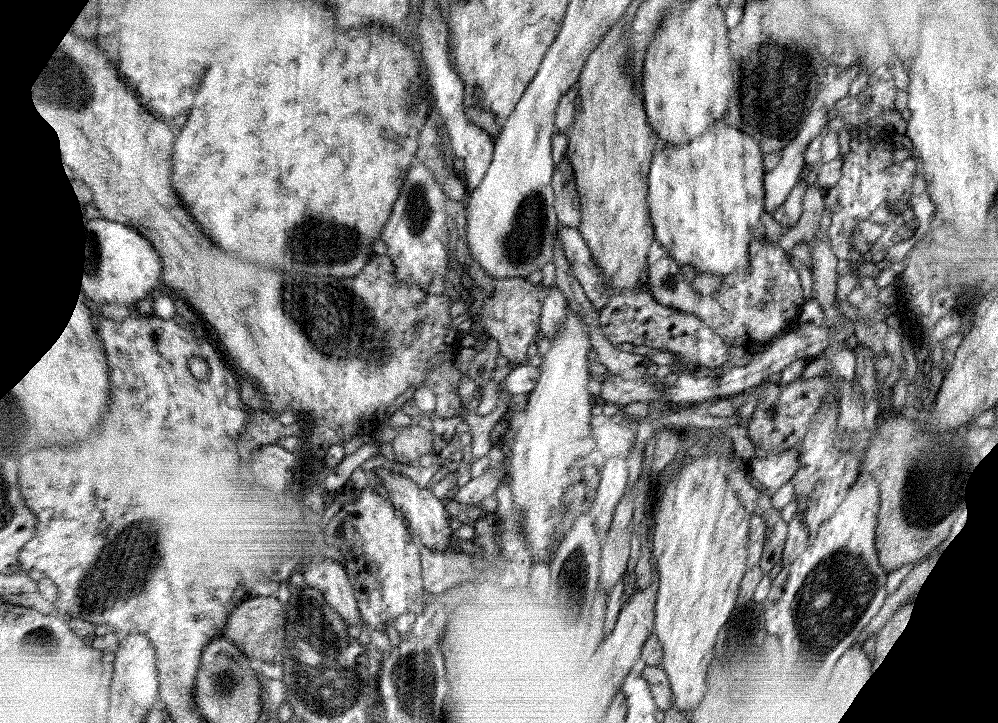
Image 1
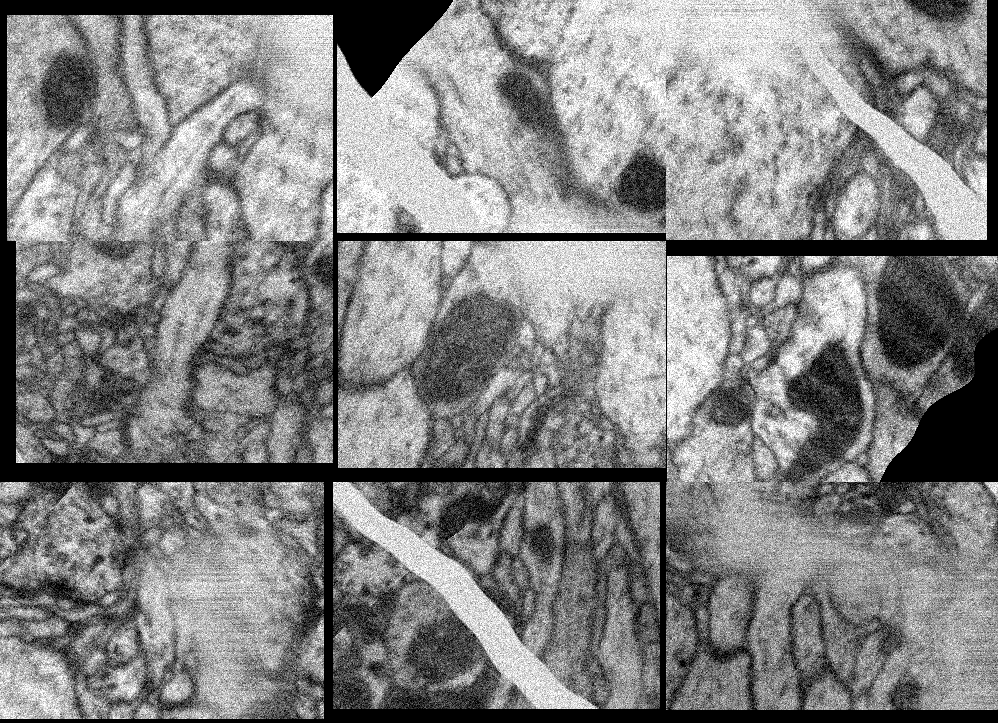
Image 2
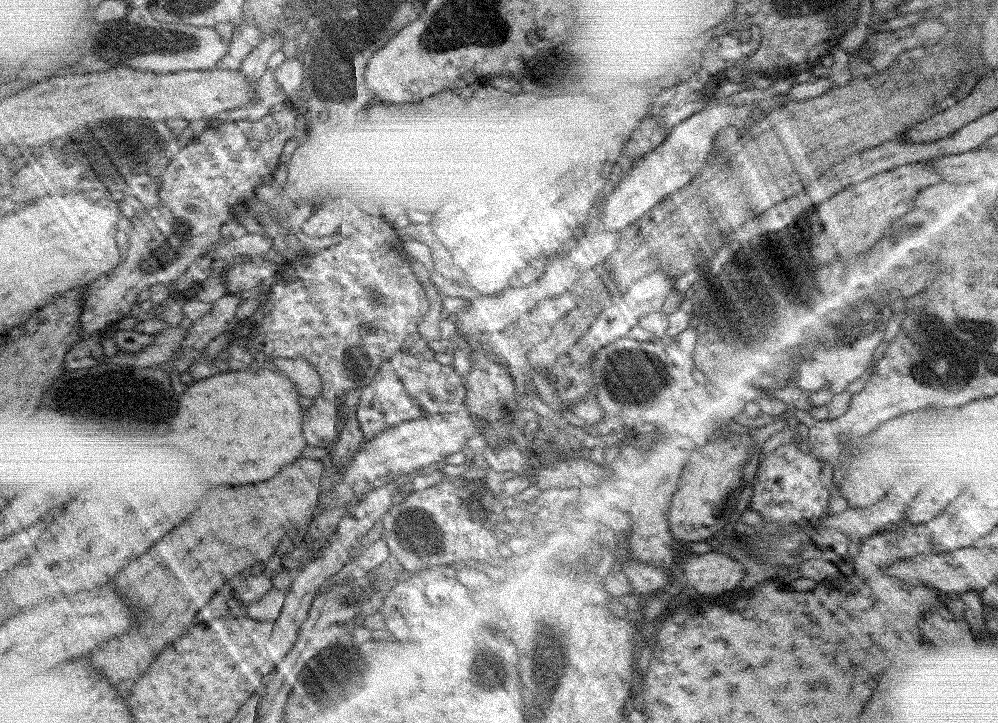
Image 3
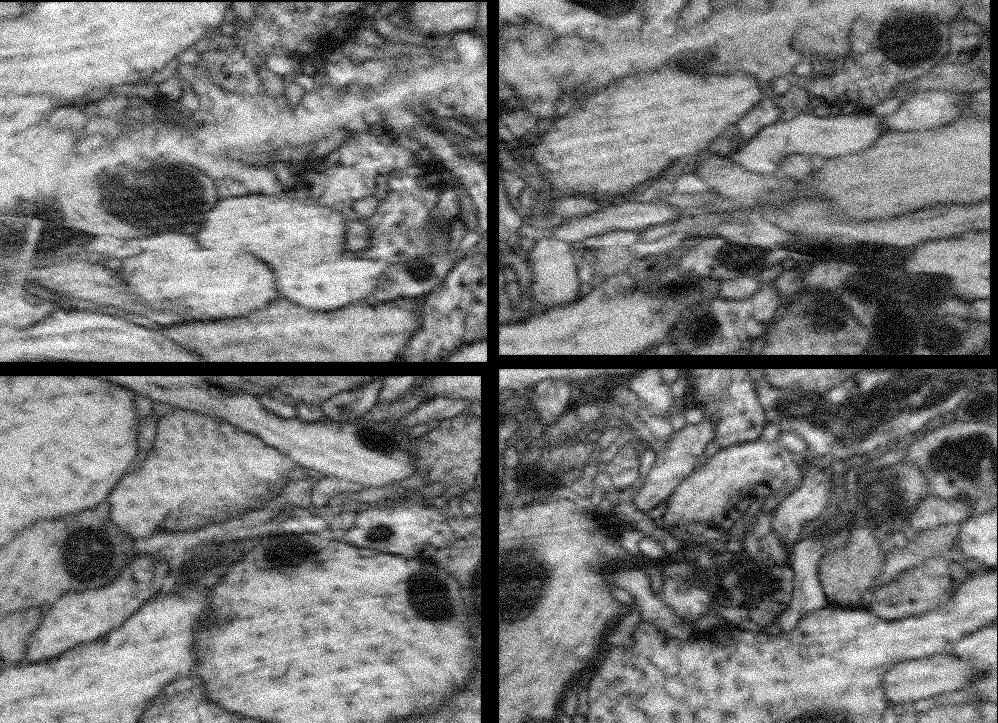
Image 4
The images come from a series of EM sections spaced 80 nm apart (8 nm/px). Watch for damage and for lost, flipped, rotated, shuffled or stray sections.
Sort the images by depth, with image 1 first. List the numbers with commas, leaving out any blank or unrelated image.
1, 4, 2, 3

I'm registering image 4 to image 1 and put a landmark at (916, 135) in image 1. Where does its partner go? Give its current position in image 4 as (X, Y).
(148, 70)

